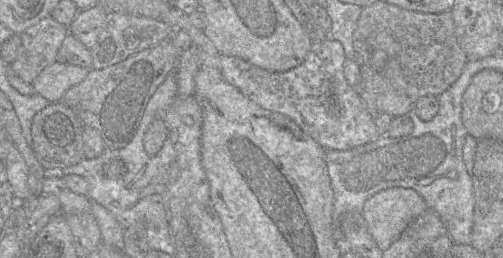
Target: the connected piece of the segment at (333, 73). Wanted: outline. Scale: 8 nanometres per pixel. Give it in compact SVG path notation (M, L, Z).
M326 38L312 47L304 62L286 72L270 72L237 57L220 55L221 74L263 109L294 121L325 150L349 150L377 139L380 133L358 92L344 77L346 60L340 42Z

